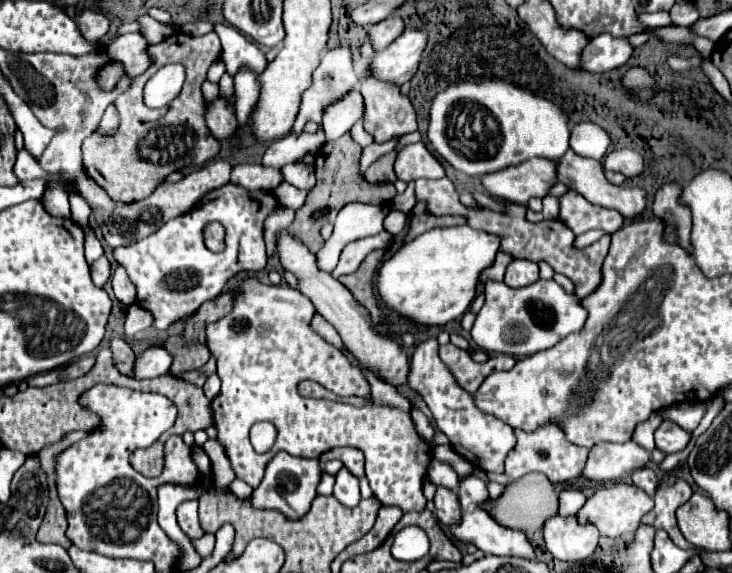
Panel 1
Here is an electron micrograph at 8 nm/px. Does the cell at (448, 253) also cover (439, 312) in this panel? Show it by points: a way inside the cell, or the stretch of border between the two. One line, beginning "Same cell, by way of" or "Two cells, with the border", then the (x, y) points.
Same cell, by way of (428, 302)

